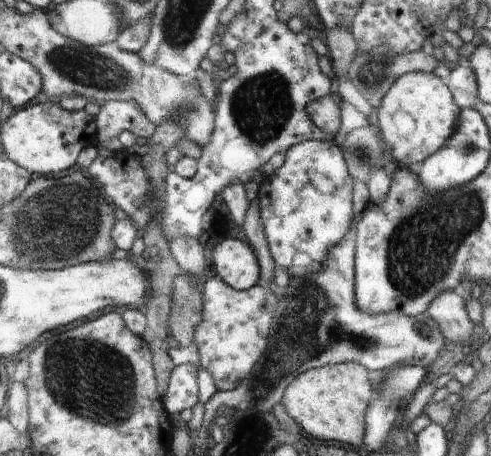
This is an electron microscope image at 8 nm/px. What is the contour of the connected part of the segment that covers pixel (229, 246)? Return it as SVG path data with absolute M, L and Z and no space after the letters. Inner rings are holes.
M227 239L215 251L214 263L221 278L233 288L248 291L258 282L258 262L249 244L242 239Z

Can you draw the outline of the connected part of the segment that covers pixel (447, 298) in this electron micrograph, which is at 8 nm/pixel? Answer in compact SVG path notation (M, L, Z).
M446 290L438 294L424 314L438 324L446 340L455 344L468 342L474 333L474 324L459 290Z

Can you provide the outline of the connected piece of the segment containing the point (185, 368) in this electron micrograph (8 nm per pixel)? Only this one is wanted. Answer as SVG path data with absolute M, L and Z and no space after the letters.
M192 364L180 365L174 370L168 391L164 394L164 405L166 406L168 413L173 417L180 415L180 413L184 412L186 409L194 408L196 404L201 402L199 370L200 366Z

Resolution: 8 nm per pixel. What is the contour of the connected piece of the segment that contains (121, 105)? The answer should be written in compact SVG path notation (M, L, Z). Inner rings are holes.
M134 100L105 102L101 104L101 111L96 117L102 144L120 136L126 130L143 138L153 137L157 133L157 124L144 114L144 110Z

